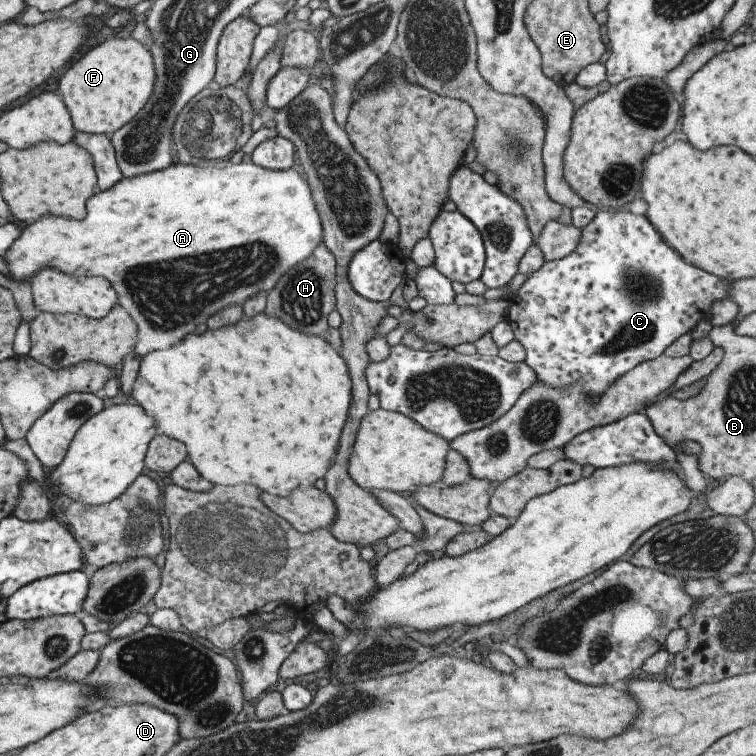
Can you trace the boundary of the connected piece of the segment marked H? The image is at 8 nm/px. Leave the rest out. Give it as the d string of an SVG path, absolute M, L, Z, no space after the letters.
M321 242L313 247L306 259L291 266L285 276L277 280L277 284L269 290L265 300L265 312L277 316L287 326L299 332L323 336L328 327L326 318L334 309L334 274L335 259L331 251Z

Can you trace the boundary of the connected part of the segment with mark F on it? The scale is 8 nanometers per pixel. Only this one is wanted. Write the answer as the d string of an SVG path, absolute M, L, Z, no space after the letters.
M111 38L91 48L71 64L59 78L57 89L75 132L109 137L145 106L153 92L154 82L150 52L133 38Z

